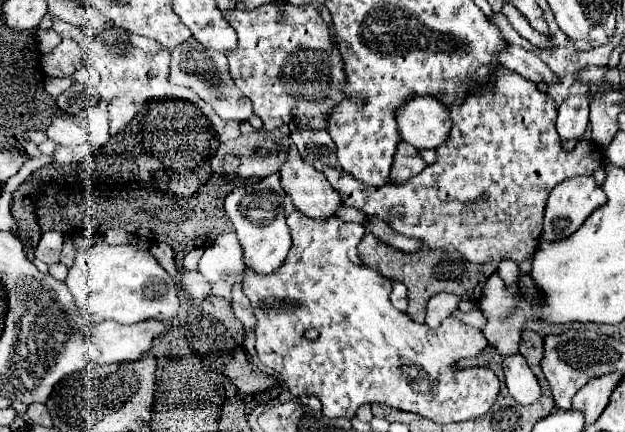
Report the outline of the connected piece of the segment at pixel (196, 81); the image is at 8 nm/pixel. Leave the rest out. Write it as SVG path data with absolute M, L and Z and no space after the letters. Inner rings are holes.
M190 38L188 42L184 42L184 44L180 44L178 48L172 50L170 82L194 90L224 120L240 120L240 122L244 122L244 120L248 120L252 116L252 104L250 104L250 100L246 96L242 96L242 92L238 92L238 88L230 80L226 56L222 52L214 52L212 48L204 48L194 38Z

